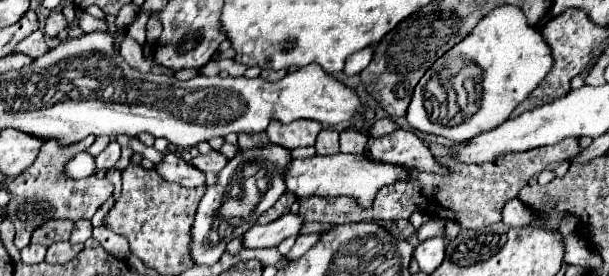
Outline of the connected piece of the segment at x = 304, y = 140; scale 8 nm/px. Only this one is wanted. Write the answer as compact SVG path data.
M272 119L272 123L266 129L266 135L276 145L282 145L286 149L296 149L296 147L314 145L320 129L322 129L322 125L314 123L310 119L298 119L288 125Z

